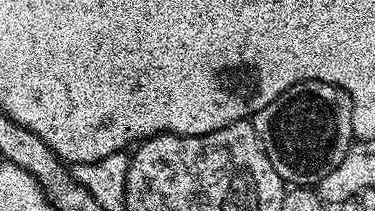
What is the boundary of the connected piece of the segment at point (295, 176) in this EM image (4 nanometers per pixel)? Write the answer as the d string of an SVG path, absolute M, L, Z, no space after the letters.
M305 80L302 84L292 85L255 114L252 123L276 174L280 174L280 178L290 186L318 185L328 174L332 174L332 170L336 170L336 166L340 166L340 162L344 162L352 150L352 98L344 89L328 82Z

